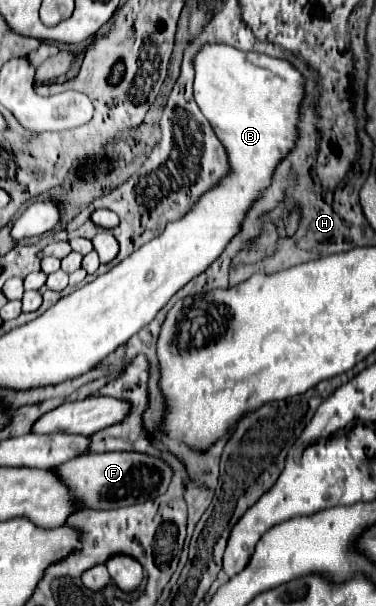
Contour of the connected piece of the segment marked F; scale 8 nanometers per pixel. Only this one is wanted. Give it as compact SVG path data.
M101 453L101 455L79 455L73 461L53 467L59 481L67 487L71 501L81 509L117 509L135 505L163 495L171 481L171 469L165 461L141 453Z

